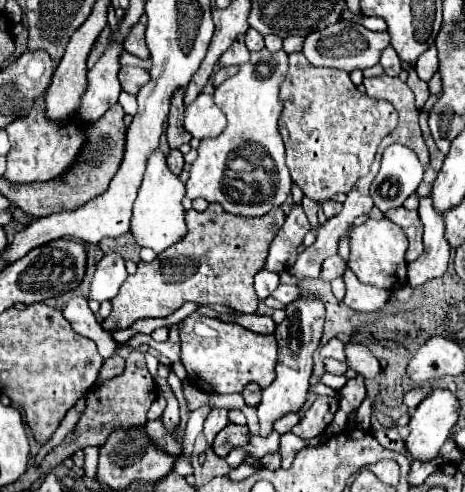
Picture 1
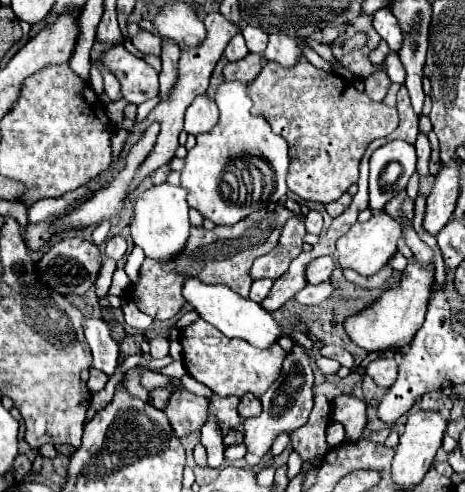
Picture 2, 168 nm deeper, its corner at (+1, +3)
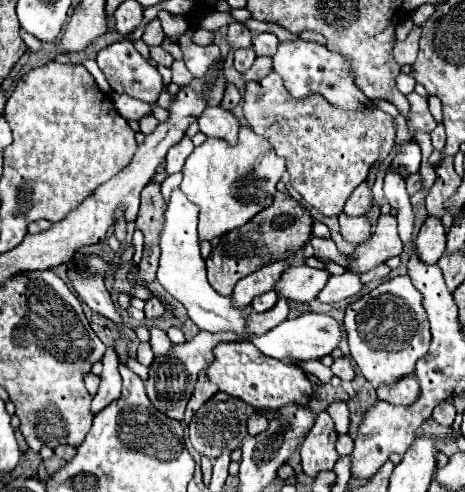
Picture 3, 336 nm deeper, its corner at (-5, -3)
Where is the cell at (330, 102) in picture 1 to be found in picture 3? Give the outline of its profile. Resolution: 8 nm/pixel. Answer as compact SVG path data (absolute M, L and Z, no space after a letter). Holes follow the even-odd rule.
M270 71L260 81L250 81L246 85L246 95L244 95L244 117L248 125L258 133L264 135L272 147L276 149L278 155L286 159L288 165L288 175L292 187L304 197L304 201L312 207L316 207L320 213L326 217L340 215L346 199L350 193L366 181L370 167L378 159L386 159L394 141L396 141L396 121L388 113L380 109L372 111L344 111L330 101L326 101L322 95L308 95L304 99L294 99L276 75L276 71Z

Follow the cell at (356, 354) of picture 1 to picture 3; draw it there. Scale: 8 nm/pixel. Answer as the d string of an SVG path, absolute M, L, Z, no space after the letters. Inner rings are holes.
M406 375L392 385L380 387L376 393L382 401L388 401L388 403L394 403L394 405L408 405L408 403L416 401L418 383L416 383L414 375Z

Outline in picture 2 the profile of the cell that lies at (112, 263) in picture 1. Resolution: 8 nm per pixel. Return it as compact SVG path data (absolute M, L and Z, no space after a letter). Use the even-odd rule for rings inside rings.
M110 237L106 241L106 257L112 257L112 259L122 259L126 255L126 241L122 237Z

